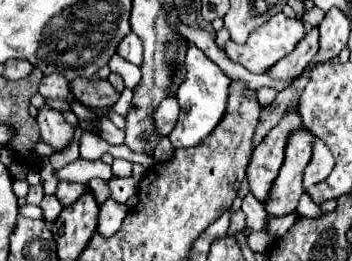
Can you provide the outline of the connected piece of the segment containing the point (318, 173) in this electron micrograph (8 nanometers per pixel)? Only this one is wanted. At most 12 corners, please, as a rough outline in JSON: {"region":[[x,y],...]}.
{"region":[[317,138],[303,188],[323,182],[333,170],[329,148]]}

